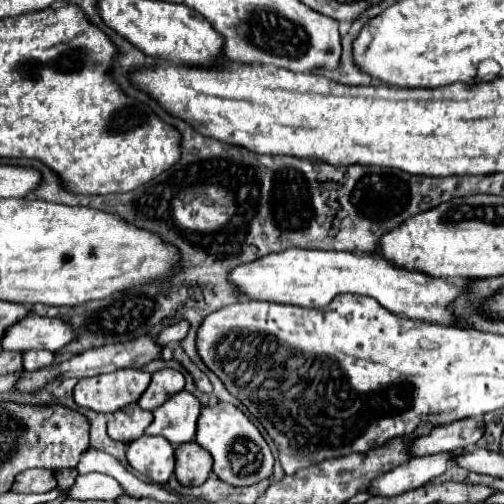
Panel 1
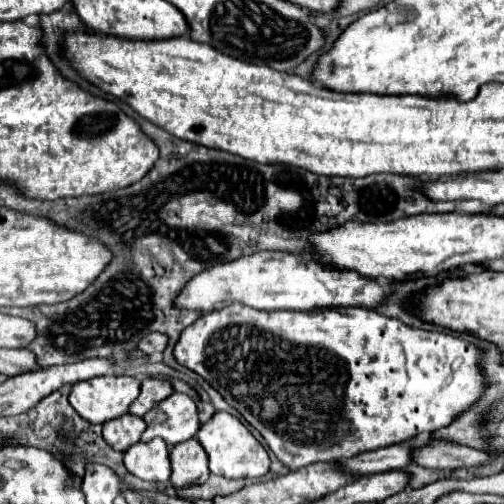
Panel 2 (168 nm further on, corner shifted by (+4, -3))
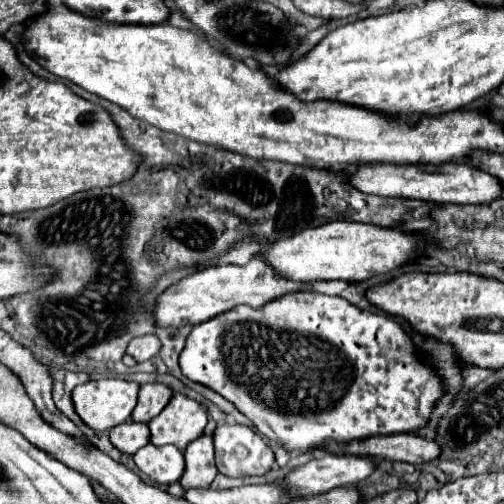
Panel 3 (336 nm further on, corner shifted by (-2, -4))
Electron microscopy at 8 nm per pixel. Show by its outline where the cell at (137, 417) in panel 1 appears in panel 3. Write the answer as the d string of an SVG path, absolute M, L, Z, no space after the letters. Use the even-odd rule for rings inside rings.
M126 421L110 429L110 441L118 447L118 451L134 455L138 449L150 443L150 429L146 423Z

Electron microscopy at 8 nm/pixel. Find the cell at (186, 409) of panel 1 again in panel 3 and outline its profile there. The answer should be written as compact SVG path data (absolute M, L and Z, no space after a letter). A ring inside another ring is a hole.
M174 393L168 405L162 409L162 413L148 423L152 433L150 441L154 445L170 443L184 451L188 443L192 443L204 433L206 421L208 413L200 403L186 395Z

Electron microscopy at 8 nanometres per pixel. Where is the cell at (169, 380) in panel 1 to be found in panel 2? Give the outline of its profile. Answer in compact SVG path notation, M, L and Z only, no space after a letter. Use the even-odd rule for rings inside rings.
M142 378L140 396L134 400L134 406L130 406L130 414L144 416L148 410L152 410L158 402L168 398L172 392L174 388L166 378Z

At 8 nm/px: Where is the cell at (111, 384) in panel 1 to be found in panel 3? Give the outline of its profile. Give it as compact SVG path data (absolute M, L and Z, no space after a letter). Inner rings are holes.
M112 377L100 379L100 381L86 381L72 391L72 401L74 401L76 413L88 427L92 427L94 431L106 431L106 429L112 429L130 419L130 415L136 407L138 389L140 389L140 385L134 381L112 379Z

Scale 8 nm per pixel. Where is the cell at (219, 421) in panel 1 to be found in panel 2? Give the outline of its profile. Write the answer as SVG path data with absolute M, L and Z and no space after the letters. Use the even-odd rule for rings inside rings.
M216 412L200 430L198 440L210 458L210 472L226 478L262 478L270 470L268 452L252 436L252 432L232 414Z

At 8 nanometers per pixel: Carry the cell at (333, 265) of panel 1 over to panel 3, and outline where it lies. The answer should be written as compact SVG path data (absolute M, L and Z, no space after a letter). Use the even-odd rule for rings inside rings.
M254 257L246 265L210 265L196 273L186 275L176 285L168 287L156 301L156 325L160 327L182 327L182 325L198 325L204 323L224 311L234 309L240 303L250 307L262 307L278 297L296 293L296 291L312 291L312 283L284 279L282 275L272 275L272 267L262 259Z

